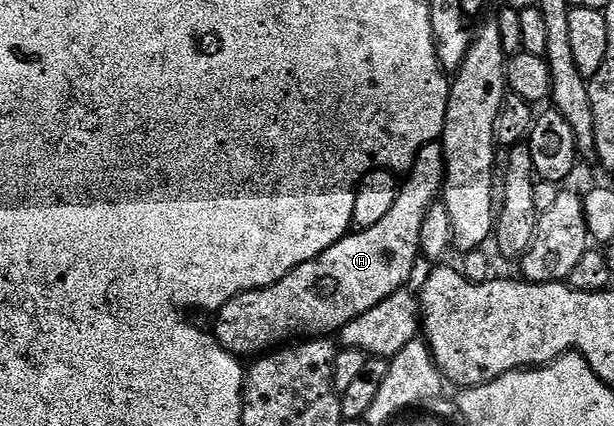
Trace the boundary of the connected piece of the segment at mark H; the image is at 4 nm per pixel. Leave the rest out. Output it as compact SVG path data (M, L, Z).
M436 141L425 145L417 153L415 163L406 172L402 180L397 201L393 201L393 209L377 225L360 231L352 230L343 236L325 253L313 257L313 261L305 261L297 265L281 281L266 284L257 291L243 291L219 308L213 334L227 352L236 357L251 355L259 357L288 341L303 341L308 337L331 337L342 332L344 325L361 317L361 313L369 313L373 305L381 305L385 297L404 290L415 271L415 262L420 262L419 242L421 241L421 221L425 221L425 213L429 213L432 203L442 192L447 181L445 169L445 153L442 142Z

